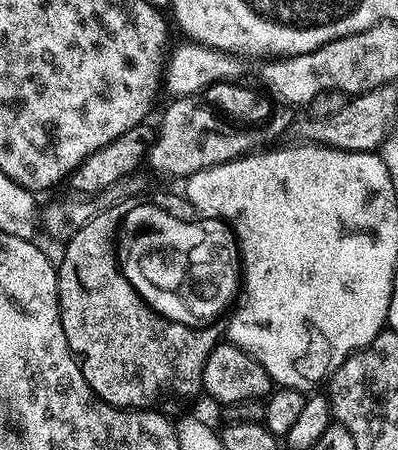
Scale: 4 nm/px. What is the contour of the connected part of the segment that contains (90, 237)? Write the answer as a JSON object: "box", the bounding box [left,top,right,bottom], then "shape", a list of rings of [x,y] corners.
{"box":[56,201,215,409],"shape":[[[118,201],[112,207],[98,210],[92,219],[80,224],[74,230],[77,232],[67,239],[63,261],[56,264],[63,333],[67,333],[67,345],[77,356],[87,385],[91,385],[103,402],[122,409],[166,409],[175,406],[177,399],[202,394],[203,365],[207,365],[215,339],[205,335],[209,333],[204,330],[176,323],[152,311],[127,281],[117,258],[115,240],[129,209],[128,202]]]}

